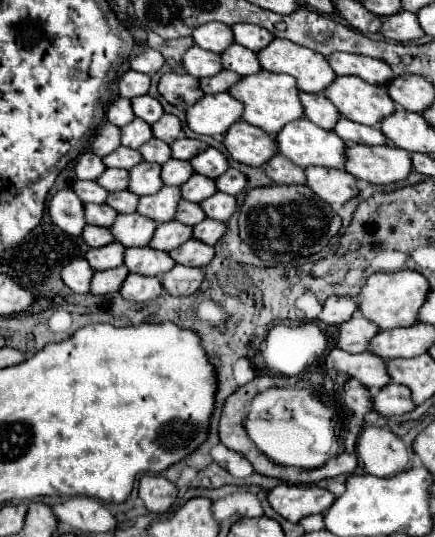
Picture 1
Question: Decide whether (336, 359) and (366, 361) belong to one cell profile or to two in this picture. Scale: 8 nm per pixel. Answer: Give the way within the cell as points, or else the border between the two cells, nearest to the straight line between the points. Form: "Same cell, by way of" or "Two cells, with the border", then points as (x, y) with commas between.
Same cell, by way of (351, 361)

